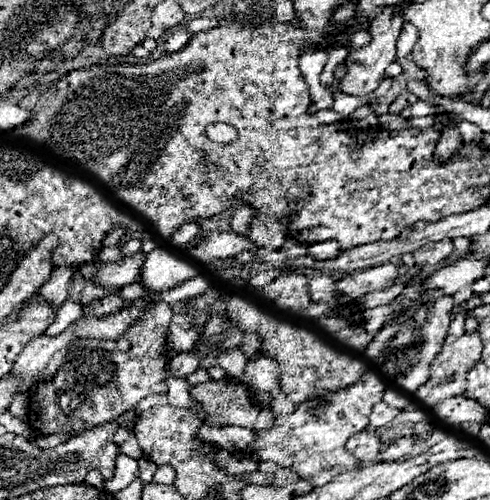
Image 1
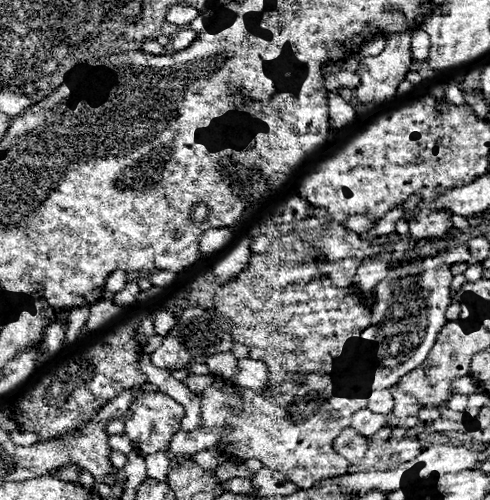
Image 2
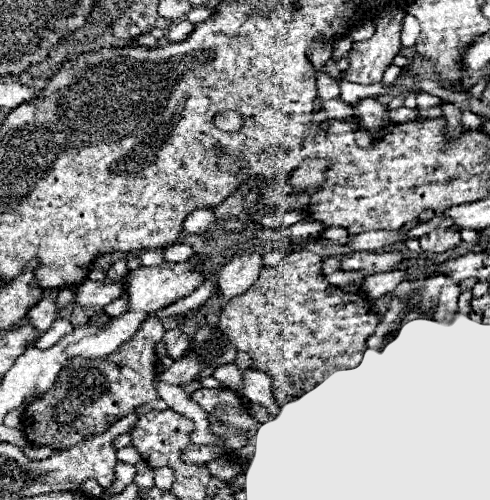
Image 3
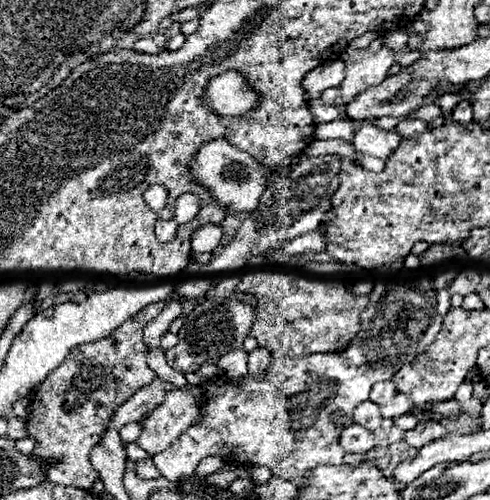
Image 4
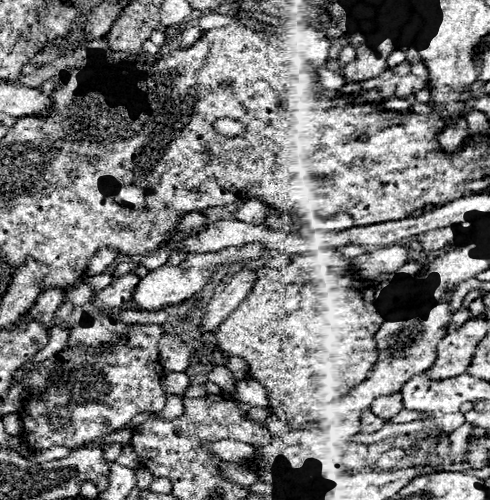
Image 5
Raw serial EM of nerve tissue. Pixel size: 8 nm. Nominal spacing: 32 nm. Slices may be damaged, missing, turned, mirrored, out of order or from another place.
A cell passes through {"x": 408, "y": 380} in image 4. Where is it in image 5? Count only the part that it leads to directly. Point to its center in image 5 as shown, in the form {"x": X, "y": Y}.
{"x": 454, "y": 356}

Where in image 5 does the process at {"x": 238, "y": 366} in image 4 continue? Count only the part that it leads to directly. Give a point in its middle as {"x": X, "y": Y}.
{"x": 219, "y": 375}

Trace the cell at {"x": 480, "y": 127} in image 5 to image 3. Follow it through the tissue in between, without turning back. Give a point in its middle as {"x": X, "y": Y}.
{"x": 471, "y": 122}

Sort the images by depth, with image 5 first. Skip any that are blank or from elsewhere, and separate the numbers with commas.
5, 1, 3, 2, 4

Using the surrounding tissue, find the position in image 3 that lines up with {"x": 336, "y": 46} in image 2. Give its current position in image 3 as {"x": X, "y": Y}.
{"x": 327, "y": 33}

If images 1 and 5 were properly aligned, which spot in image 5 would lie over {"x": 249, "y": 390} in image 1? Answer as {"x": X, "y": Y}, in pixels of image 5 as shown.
{"x": 243, "y": 406}

